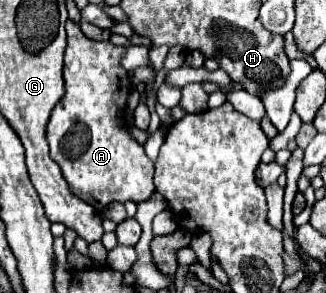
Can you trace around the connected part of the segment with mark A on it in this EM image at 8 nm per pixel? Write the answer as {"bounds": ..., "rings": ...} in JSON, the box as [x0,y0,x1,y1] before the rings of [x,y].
{"bounds":[46,20,154,212],"rings":[[[70,20],[66,24],[66,32],[66,92],[60,106],[52,110],[46,128],[50,156],[60,166],[72,192],[94,206],[96,212],[102,212],[110,202],[144,202],[154,192],[154,164],[148,160],[144,146],[138,144],[126,128],[124,108],[130,94],[130,78],[120,66],[124,46],[90,40],[82,34],[80,26]]]}

